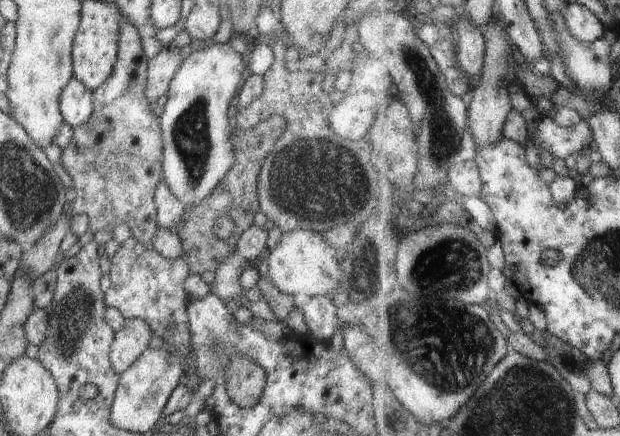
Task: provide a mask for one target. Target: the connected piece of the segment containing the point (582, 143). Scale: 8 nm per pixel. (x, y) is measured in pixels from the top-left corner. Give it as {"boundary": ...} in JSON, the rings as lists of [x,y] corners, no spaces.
{"boundary":[[[547,116],[538,130],[540,145],[553,152],[558,159],[577,157],[593,142],[590,120],[583,120],[574,127],[560,127],[551,116]]]}

